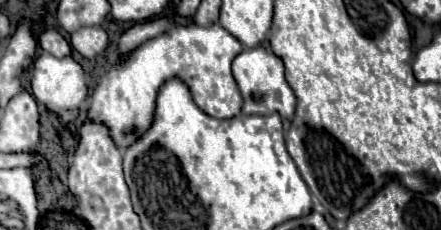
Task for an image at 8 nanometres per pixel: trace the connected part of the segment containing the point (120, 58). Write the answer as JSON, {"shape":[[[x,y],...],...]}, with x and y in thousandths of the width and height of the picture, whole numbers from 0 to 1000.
{"shape":[[[451,109],[392,117],[297,230],[265,239],[206,413],[197,526],[234,535],[265,648],[283,657],[338,570],[347,543],[356,404],[374,352],[397,335],[429,378],[438,439],[456,483],[488,517],[524,517],[546,491],[546,404],[524,326],[524,265],[542,222],[546,187],[501,109],[478,109],[474,126],[456,126]]]}

